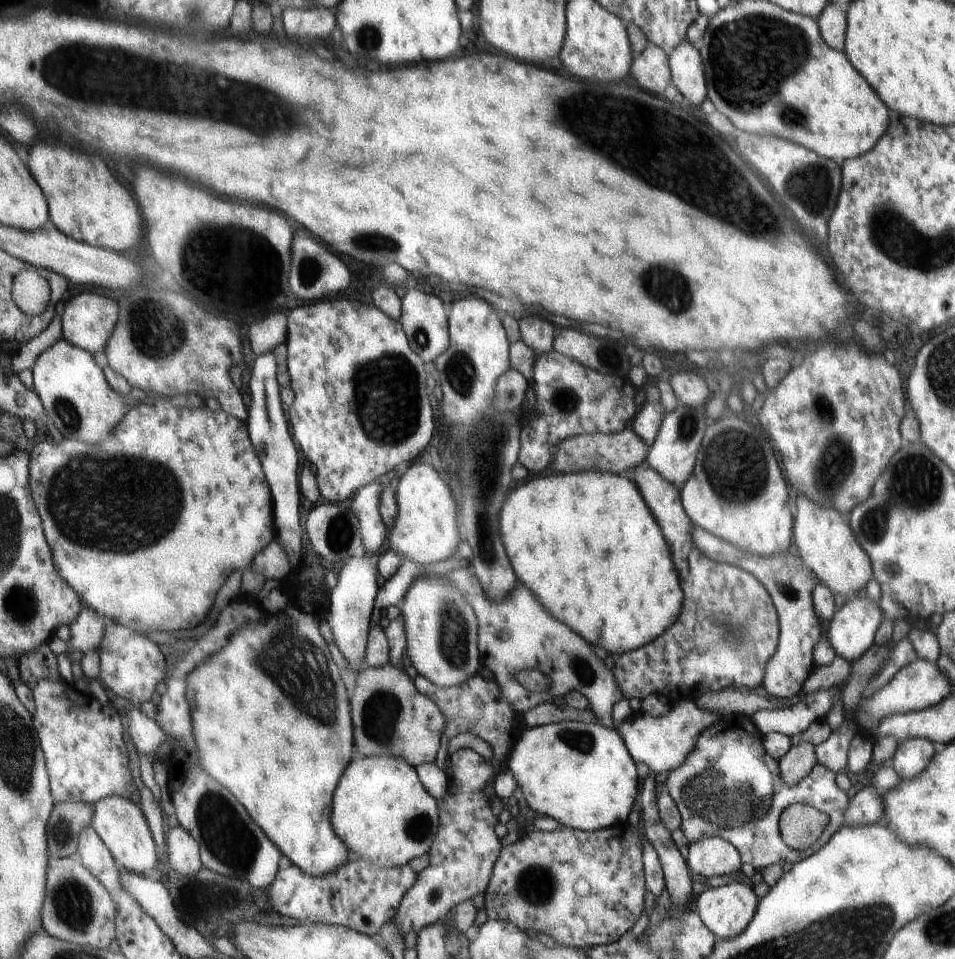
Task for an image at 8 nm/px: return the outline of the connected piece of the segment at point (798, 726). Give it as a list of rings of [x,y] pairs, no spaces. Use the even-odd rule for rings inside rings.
[[[839,688],[826,689],[809,695],[797,697],[793,701],[786,701],[779,709],[771,711],[761,710],[753,714],[757,729],[765,735],[766,733],[779,732],[792,737],[804,732],[814,721],[822,722],[826,720],[825,714],[830,710],[833,703],[833,691]]]

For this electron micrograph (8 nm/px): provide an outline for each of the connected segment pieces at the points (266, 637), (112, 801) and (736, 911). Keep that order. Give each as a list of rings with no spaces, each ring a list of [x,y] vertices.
[[[290,598],[289,604],[280,612],[278,616],[266,618],[266,622],[254,622],[254,626],[246,626],[246,630],[237,630],[229,644],[210,657],[210,662],[202,666],[202,670],[196,670],[189,676],[188,698],[193,704],[193,719],[195,722],[195,732],[197,745],[201,752],[202,768],[216,777],[223,785],[226,785],[238,798],[242,806],[256,821],[256,826],[268,836],[278,847],[281,847],[281,854],[288,856],[292,865],[298,864],[302,872],[313,877],[324,877],[328,873],[336,873],[338,868],[348,861],[350,850],[346,848],[342,838],[336,834],[332,826],[332,806],[335,790],[340,777],[343,776],[350,754],[354,748],[354,736],[352,736],[352,722],[350,722],[350,702],[346,696],[344,682],[340,678],[340,670],[332,660],[332,655],[326,646],[326,640],[320,634],[320,622],[316,616],[312,616],[310,610],[314,609],[314,604],[308,601],[296,602]]]
[[[114,795],[97,802],[95,810],[94,828],[110,847],[120,868],[124,871],[156,876],[160,862],[158,845],[143,808],[132,799]]]
[[[732,881],[715,889],[705,888],[696,896],[698,899],[693,907],[718,941],[740,936],[756,916],[758,898],[756,893],[752,892],[750,885],[744,882]]]

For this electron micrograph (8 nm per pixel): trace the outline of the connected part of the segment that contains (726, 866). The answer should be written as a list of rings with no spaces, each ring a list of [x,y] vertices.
[[[718,837],[690,843],[685,861],[692,872],[706,878],[732,875],[741,870],[743,863],[737,848]]]

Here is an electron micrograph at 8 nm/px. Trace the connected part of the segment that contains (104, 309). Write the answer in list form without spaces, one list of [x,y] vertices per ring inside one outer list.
[[[84,292],[84,294],[76,295],[67,304],[62,318],[64,338],[96,355],[104,353],[108,348],[109,340],[113,337],[117,324],[121,320],[121,304],[109,296]]]

